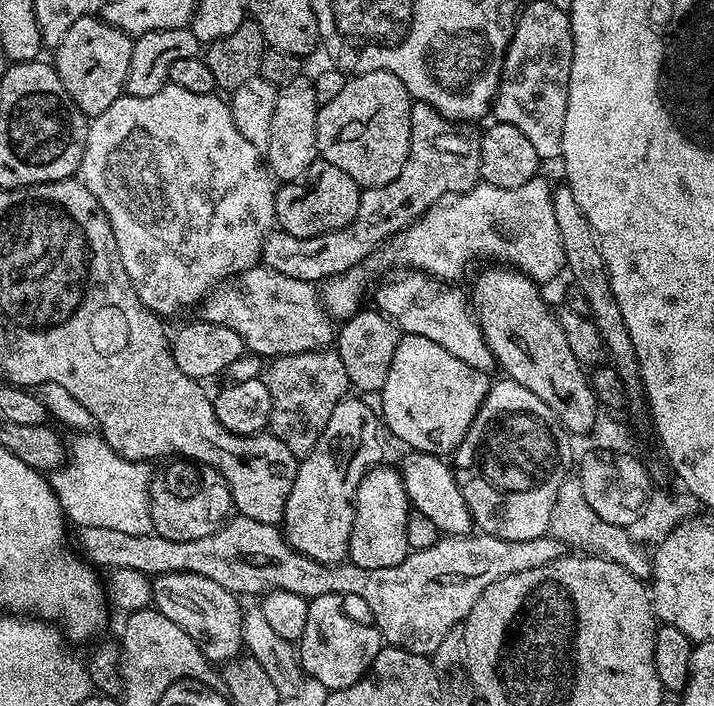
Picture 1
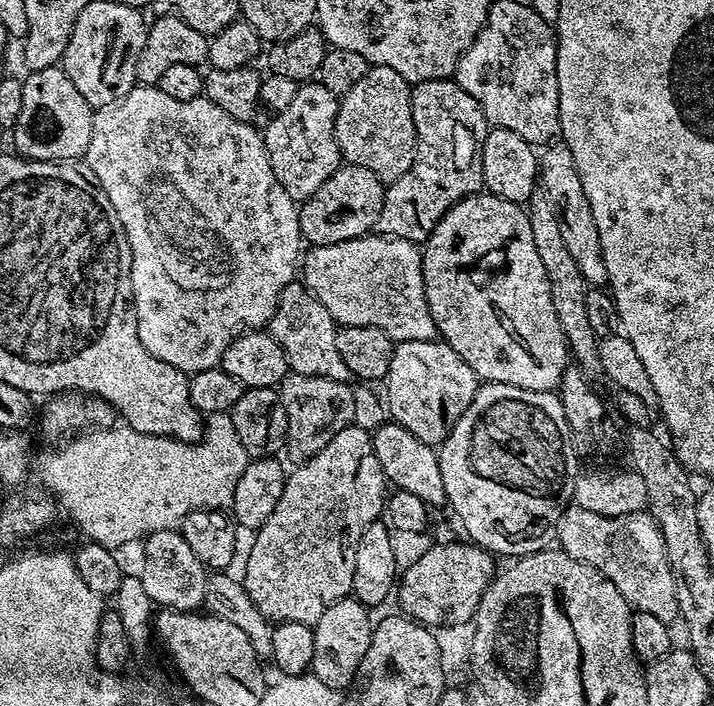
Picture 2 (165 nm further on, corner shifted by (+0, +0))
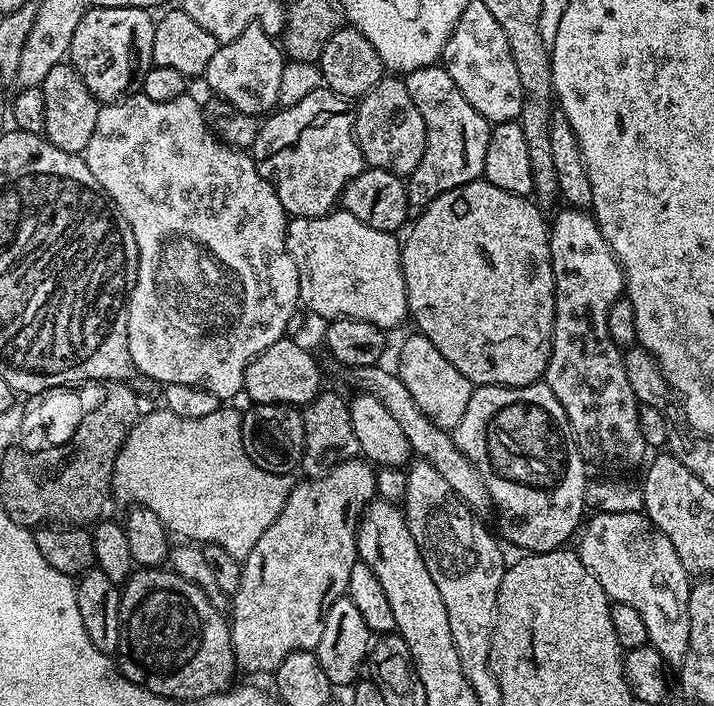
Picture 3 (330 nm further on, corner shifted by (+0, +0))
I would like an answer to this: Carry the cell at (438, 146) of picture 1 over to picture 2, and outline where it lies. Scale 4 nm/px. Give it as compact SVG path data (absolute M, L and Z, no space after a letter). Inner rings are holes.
M452 78L415 85L412 113L416 157L402 178L385 187L382 214L378 214L375 231L381 236L423 242L457 202L477 195L484 188L482 146L490 125L478 102L474 102L474 98L470 98Z

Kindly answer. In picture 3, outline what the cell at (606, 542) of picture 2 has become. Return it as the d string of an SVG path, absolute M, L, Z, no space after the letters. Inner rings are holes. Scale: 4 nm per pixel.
M641 512L595 513L591 518L579 537L581 562L594 574L613 603L632 606L640 613L646 625L649 645L658 650L669 667L678 668L689 648L689 594L692 584L677 551Z

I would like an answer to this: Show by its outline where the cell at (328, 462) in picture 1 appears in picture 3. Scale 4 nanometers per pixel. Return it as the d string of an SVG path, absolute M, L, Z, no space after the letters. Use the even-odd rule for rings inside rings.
M360 458L347 460L338 466L334 466L334 470L330 470L325 476L308 478L303 482L305 484L297 483L293 487L292 493L286 498L286 506L282 506L278 518L268 527L266 534L262 534L262 538L258 538L254 550L250 550L250 554L242 561L240 588L231 597L232 616L230 612L230 631L232 634L232 652L236 655L237 665L243 671L245 668L248 672L268 672L268 674L272 674L275 673L280 663L288 655L294 654L295 651L311 652L316 649L318 642L322 642L324 613L330 606L334 606L336 600L339 600L341 596L347 593L348 583L350 582L350 570L354 570L354 566L358 562L356 555L356 526L360 522L360 515L363 514L365 508L372 503L376 496L376 474L373 465Z

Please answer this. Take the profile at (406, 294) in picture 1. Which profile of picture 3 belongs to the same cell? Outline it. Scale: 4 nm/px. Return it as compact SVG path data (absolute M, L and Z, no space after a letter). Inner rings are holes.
M333 210L326 216L298 216L289 219L286 246L298 270L300 304L320 316L328 316L329 321L341 318L361 320L385 330L398 327L403 320L407 321L408 299L400 261L402 244L396 239L393 233L374 230L374 226L366 226L366 222L343 210Z

